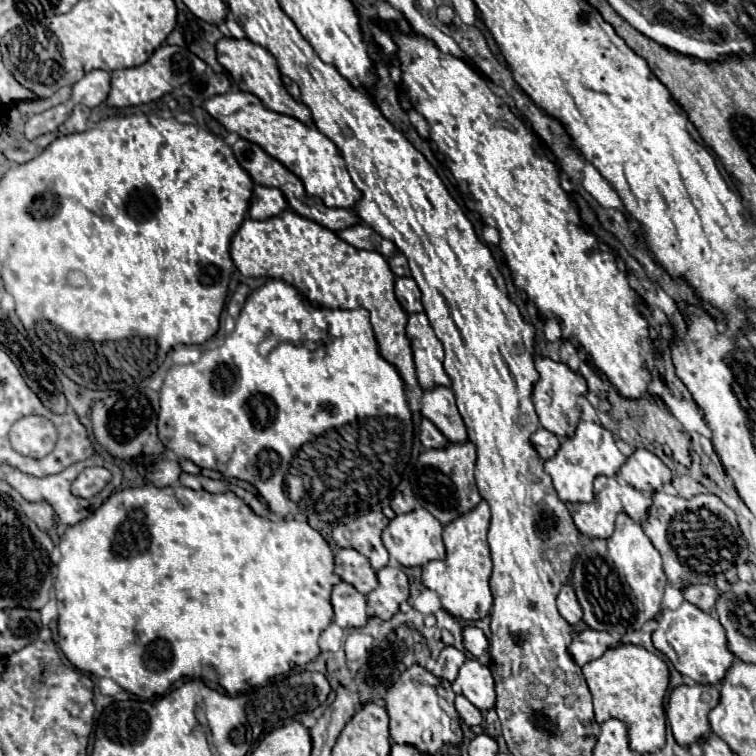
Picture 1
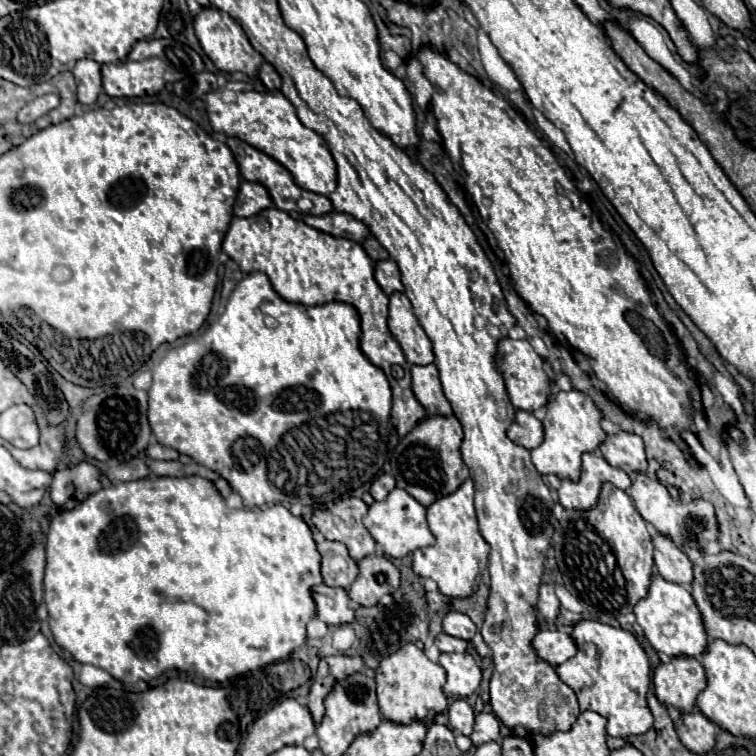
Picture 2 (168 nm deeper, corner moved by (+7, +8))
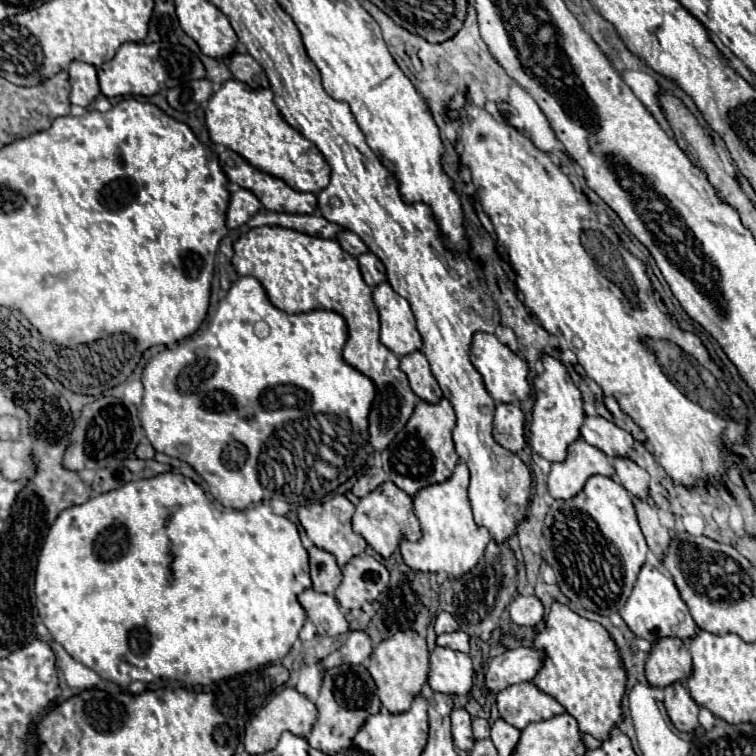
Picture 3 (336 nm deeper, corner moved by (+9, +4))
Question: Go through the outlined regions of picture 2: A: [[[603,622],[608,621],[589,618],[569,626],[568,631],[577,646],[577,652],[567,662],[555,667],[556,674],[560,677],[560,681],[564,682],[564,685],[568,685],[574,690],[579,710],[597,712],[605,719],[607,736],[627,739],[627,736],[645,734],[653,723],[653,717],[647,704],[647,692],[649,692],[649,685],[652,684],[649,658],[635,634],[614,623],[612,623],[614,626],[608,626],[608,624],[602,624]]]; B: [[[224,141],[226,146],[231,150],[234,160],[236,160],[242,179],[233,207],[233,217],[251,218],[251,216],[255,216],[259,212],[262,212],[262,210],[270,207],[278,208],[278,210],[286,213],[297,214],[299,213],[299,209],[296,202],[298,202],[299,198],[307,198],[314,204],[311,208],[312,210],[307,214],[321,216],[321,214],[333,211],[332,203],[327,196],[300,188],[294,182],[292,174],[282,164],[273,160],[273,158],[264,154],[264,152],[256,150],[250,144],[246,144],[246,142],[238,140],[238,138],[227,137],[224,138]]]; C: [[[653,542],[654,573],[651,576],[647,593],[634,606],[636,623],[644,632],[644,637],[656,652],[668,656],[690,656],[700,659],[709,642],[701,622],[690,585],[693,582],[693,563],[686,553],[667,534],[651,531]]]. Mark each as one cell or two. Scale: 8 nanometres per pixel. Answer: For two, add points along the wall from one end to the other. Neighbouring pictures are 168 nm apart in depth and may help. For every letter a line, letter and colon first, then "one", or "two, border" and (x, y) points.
A: one
B: two, border (242, 180), (257, 181), (267, 191), (273, 206)
C: two, border (654, 571), (670, 581), (688, 586)

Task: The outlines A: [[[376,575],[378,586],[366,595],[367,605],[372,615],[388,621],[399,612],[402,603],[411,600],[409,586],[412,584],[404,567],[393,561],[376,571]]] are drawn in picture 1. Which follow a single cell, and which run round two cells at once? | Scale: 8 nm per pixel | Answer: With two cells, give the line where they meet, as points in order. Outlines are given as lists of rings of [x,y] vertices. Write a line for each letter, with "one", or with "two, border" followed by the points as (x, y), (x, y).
A: one

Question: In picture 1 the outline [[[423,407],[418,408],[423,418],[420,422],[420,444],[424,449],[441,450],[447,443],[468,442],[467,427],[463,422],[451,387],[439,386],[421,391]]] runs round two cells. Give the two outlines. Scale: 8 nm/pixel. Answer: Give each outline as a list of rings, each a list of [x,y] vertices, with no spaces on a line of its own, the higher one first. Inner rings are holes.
[[[439,386],[433,390],[421,391],[420,395],[423,395],[423,407],[419,406],[418,410],[443,433],[448,443],[468,442],[467,427],[459,414],[451,387]]]
[[[422,418],[420,422],[420,444],[423,444],[424,449],[441,450],[447,446],[447,438],[439,431],[433,423]]]

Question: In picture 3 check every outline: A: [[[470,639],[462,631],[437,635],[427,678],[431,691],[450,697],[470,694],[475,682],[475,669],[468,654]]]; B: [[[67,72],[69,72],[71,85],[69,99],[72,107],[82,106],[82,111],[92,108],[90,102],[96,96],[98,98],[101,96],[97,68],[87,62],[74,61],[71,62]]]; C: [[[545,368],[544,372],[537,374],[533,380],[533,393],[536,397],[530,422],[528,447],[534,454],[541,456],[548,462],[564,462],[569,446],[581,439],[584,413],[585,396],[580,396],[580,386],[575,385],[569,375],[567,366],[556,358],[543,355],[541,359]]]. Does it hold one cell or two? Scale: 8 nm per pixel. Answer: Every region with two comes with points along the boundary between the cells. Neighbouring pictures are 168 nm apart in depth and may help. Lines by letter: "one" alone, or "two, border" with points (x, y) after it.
A: two, border (437, 645), (452, 649), (467, 653)
B: one
C: one

